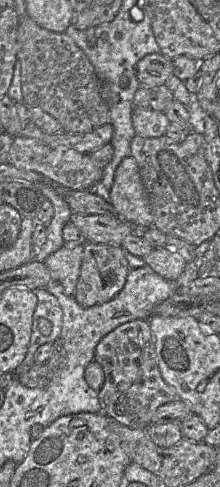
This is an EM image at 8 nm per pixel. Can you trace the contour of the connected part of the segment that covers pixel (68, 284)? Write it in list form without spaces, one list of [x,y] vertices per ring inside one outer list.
[[[63,245],[43,262],[51,273],[53,281],[60,283],[65,294],[74,296],[80,275],[84,245],[69,248]]]

